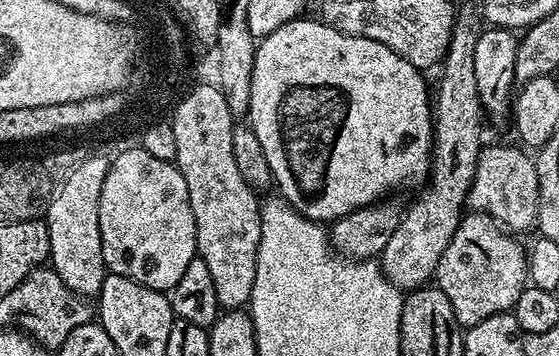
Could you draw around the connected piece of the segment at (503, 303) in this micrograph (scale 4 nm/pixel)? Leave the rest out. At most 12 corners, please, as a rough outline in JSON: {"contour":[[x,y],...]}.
{"contour":[[466,214],[435,285],[462,328],[512,312],[529,283],[523,243]]}

